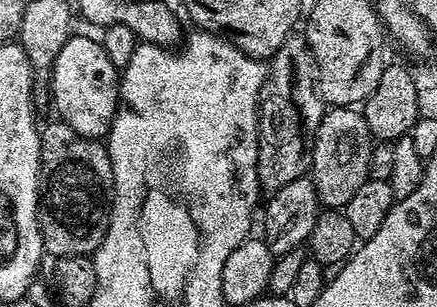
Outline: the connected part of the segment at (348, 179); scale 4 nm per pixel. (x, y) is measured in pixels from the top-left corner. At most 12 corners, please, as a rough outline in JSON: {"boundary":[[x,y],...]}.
{"boundary":[[329,107],[313,137],[317,202],[344,209],[369,178],[364,114]]}

